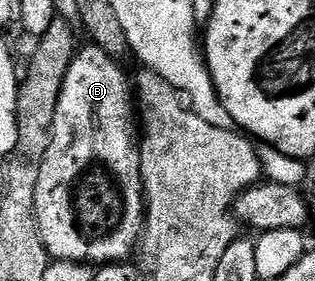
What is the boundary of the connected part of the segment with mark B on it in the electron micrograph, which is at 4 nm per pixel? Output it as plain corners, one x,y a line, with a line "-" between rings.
96,45
82,46
73,57
71,69
67,69
67,77
63,81
63,89
59,93
59,105
55,109
55,121
51,133
51,145
45,154
43,165
39,169
39,185
35,185
35,209
37,215
37,228
41,234
41,240
45,243
45,249
54,260
67,263
87,263
90,265
117,265
129,254
134,254
138,246
143,224
145,222
145,201
141,186
141,153
138,140
129,130
135,127
135,95
131,90
131,79
125,76
122,64
112,59
107,52

